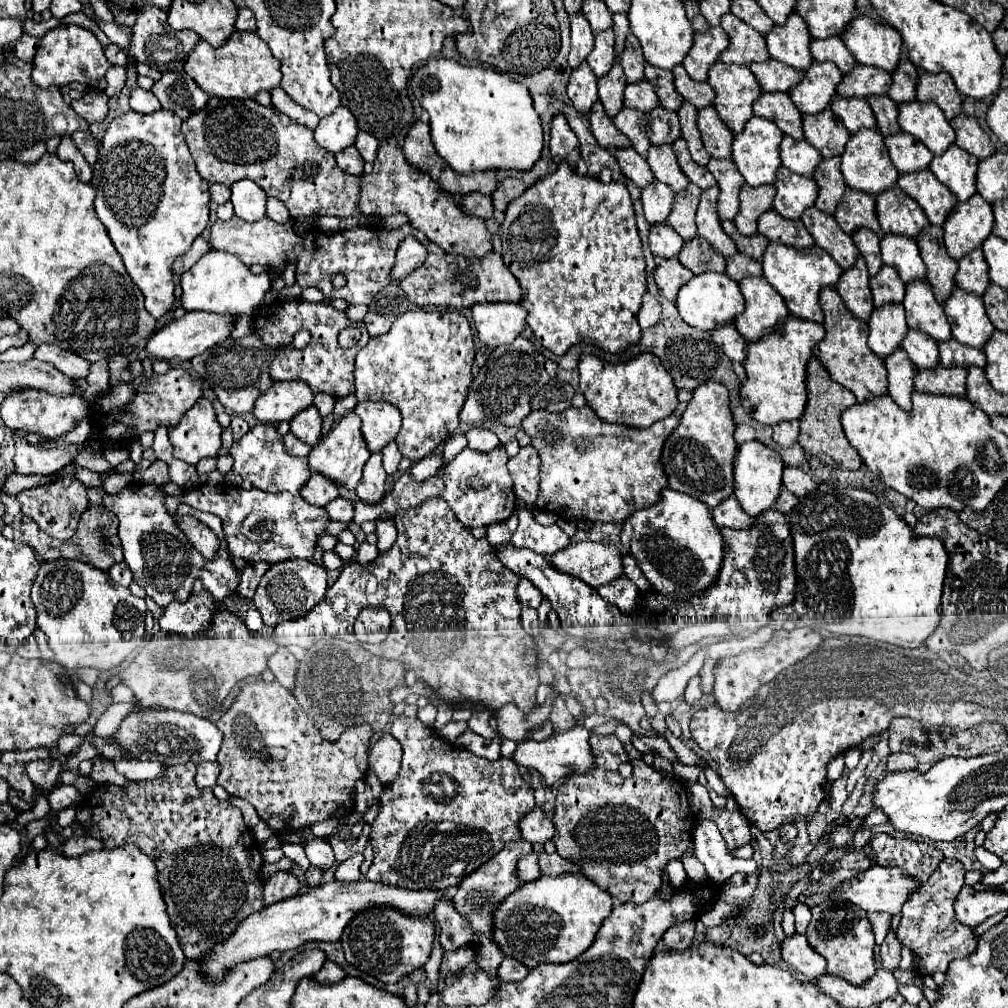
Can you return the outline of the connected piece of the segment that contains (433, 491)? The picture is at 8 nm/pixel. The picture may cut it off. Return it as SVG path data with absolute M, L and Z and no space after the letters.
M496 447L490 453L480 453L472 449L462 449L448 465L442 465L436 475L426 479L424 483L416 483L410 475L402 475L396 485L394 493L388 493L380 503L370 505L356 501L356 513L354 513L354 523L362 525L366 521L380 519L384 515L396 515L400 509L416 509L430 497L440 497L444 499L456 513L458 521L472 529L472 527L488 527L500 521L506 521L512 515L512 477L510 471L506 469L508 463L508 453L504 447Z

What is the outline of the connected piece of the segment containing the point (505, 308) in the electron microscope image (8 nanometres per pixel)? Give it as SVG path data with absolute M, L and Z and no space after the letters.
M480 303L472 307L478 337L488 347L512 343L526 325L526 309L520 303Z

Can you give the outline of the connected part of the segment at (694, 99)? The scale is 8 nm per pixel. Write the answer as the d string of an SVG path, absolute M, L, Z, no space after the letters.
M678 65L674 71L674 85L676 85L676 91L686 99L690 101L696 109L704 109L708 105L714 103L714 89L710 89L708 83L698 83L694 79L690 79L690 75L686 73L686 69L682 65Z

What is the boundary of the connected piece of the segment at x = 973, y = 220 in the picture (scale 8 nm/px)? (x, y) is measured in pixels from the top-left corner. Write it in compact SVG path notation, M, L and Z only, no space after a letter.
M976 193L970 201L958 203L944 223L944 245L952 259L980 249L994 225L992 207Z

